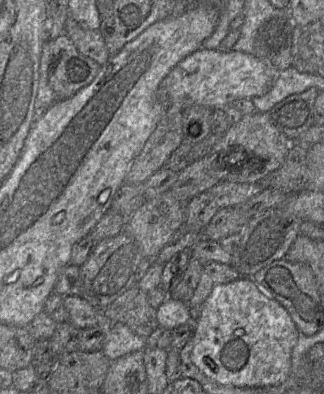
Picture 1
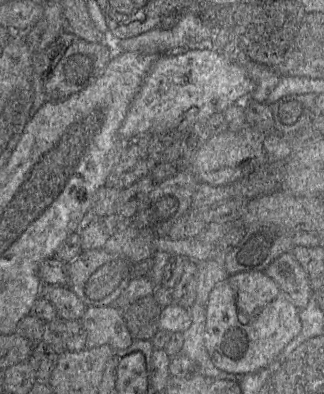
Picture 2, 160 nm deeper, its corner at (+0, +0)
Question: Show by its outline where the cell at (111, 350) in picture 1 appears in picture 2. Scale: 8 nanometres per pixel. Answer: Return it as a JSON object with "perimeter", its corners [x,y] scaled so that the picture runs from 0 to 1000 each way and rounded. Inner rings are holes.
{"perimeter":[[[355,774],[269,779],[247,817],[269,840],[269,883],[333,876],[349,888],[386,888],[414,868]]]}

